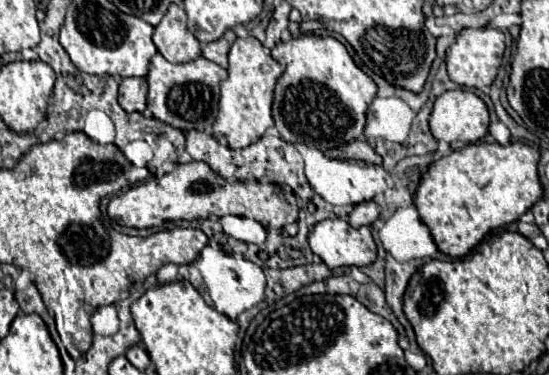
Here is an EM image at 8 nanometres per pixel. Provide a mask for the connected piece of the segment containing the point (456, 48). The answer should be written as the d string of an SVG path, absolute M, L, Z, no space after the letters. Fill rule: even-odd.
M464 28L458 32L456 42L446 50L446 68L452 82L468 88L490 86L498 74L504 56L504 32L496 28Z

